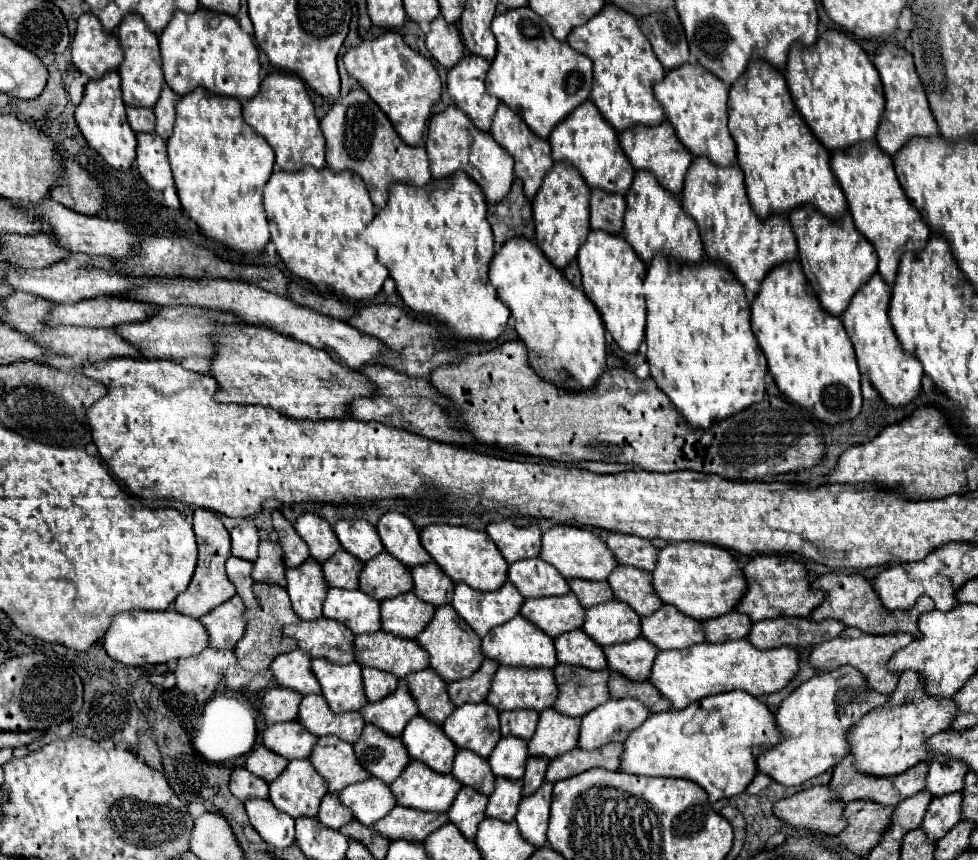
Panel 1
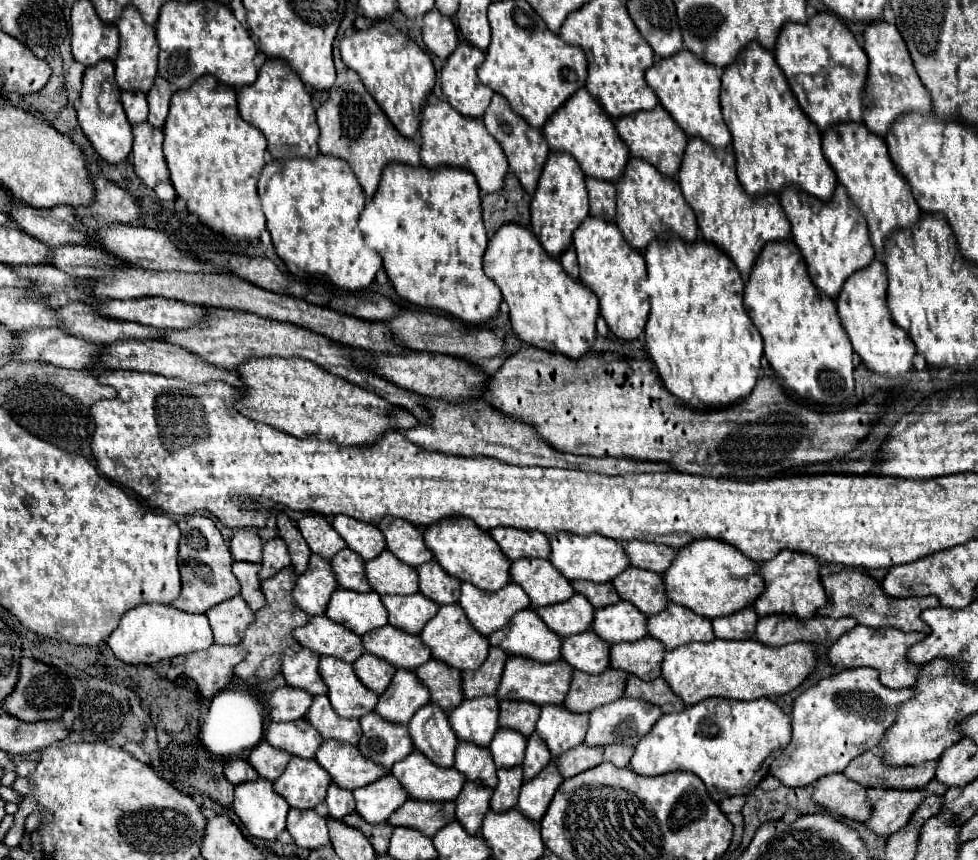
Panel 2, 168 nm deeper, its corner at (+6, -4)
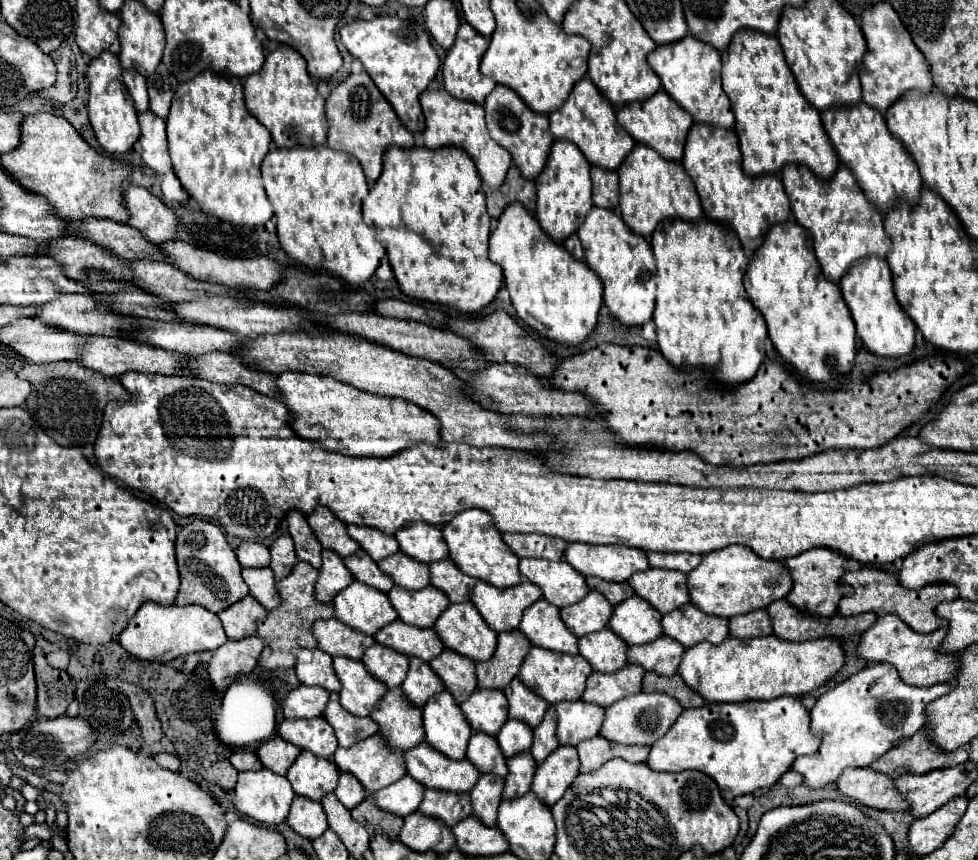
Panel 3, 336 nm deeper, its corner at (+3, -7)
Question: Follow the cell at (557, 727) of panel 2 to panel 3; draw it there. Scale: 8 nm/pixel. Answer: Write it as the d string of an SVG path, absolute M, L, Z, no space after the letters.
M562 701L554 705L556 709L556 737L560 745L576 747L580 741L596 737L602 721L604 709L584 701Z

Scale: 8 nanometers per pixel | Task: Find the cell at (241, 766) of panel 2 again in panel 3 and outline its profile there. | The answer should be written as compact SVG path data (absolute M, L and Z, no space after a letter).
M234 751L234 755L230 757L230 763L236 771L258 771L262 769L262 763L258 761L256 753L254 751Z

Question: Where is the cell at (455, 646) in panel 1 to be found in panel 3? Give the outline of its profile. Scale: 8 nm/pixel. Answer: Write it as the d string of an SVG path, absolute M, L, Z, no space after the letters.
M470 601L448 605L434 623L434 631L446 649L456 651L476 663L488 661L494 655L498 635L486 625Z

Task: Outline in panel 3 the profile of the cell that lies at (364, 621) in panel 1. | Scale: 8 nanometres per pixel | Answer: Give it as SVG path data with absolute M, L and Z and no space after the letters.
M354 581L342 593L338 593L332 607L338 621L366 635L374 635L398 617L382 591L366 587L360 581Z

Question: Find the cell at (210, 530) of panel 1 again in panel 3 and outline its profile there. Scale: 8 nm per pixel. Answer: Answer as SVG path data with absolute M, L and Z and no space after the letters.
M194 519L192 523L184 525L176 541L176 557L182 579L176 605L202 605L204 609L220 613L248 595L248 585L240 575L242 567L236 559L236 553L230 549L224 533L216 523Z

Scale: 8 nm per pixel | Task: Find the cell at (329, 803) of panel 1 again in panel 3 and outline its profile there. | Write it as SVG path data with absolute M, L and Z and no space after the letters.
M340 773L340 781L338 781L338 787L336 787L334 795L338 797L338 801L340 801L346 809L356 807L356 805L362 803L364 797L366 797L366 793L364 793L364 789L360 787L358 779L352 777L352 775L348 775L348 773Z

